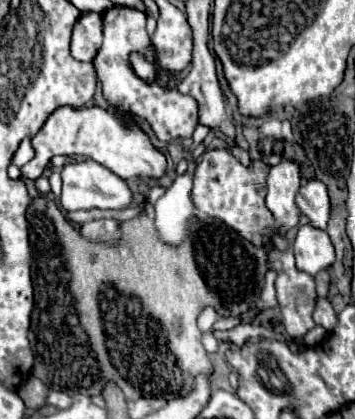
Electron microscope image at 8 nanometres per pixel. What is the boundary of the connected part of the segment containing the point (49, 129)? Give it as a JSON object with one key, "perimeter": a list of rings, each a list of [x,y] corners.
{"perimeter":[[[63,106],[55,110],[55,114],[51,114],[51,118],[43,124],[39,134],[33,136],[33,148],[35,148],[35,158],[21,168],[21,178],[37,180],[45,170],[45,164],[55,154],[89,156],[125,180],[133,176],[159,180],[167,172],[165,154],[153,146],[149,134],[135,120],[127,120],[123,114],[115,114],[113,110],[105,110],[97,106],[79,108],[79,110],[71,110],[69,106]]]}

